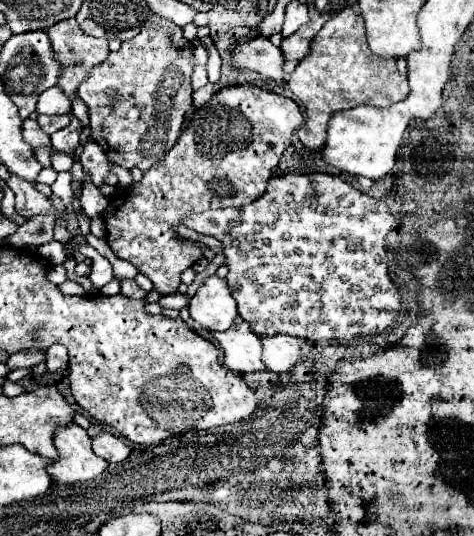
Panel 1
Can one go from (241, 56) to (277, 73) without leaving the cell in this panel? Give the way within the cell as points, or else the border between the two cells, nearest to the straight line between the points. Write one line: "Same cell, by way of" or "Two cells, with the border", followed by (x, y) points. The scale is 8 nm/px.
Same cell, by way of (259, 62)

